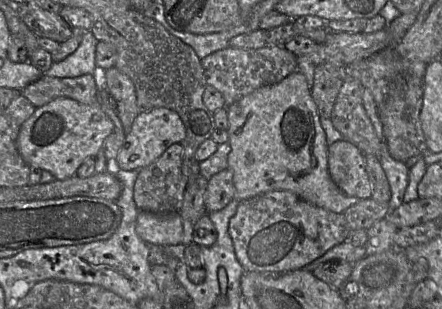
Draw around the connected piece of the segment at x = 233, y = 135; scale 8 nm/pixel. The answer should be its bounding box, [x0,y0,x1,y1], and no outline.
[226,71,360,213]

